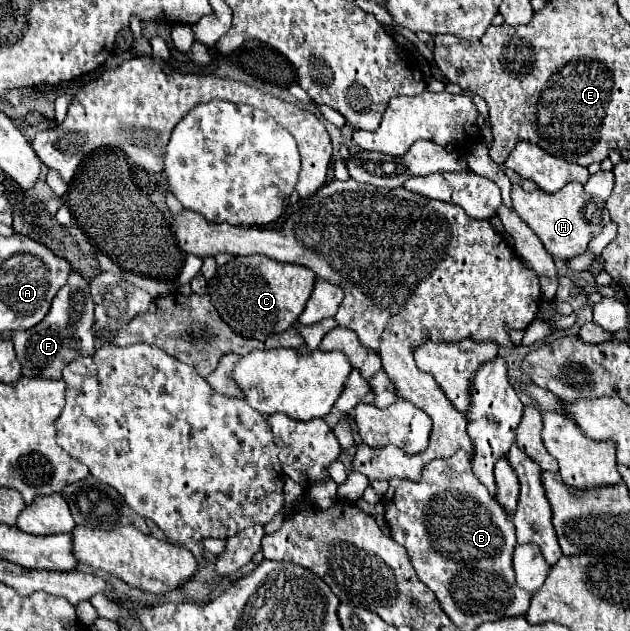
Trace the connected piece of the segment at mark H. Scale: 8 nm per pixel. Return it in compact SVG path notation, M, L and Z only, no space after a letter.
M568 182L556 194L548 194L544 190L524 192L520 184L512 186L512 202L514 212L532 228L532 232L542 240L544 248L558 258L570 260L574 256L584 254L588 242L610 222L606 204L598 198L590 198L580 182Z

